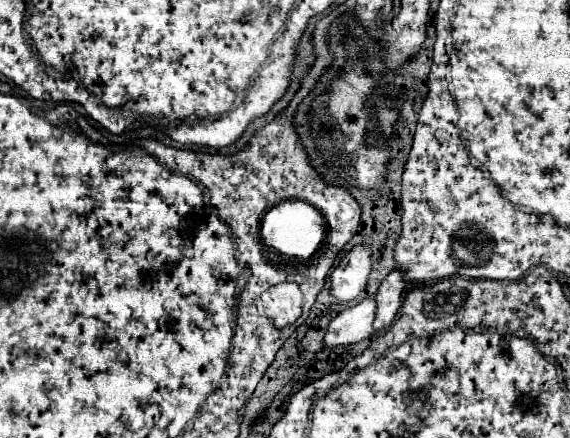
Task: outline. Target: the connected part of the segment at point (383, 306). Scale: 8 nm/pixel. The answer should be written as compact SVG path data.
M394 269L380 285L378 293L376 293L376 303L378 303L378 311L376 311L376 321L374 321L374 329L380 331L384 327L388 327L400 305L402 305L402 291L406 287L406 281L400 273L400 269Z

